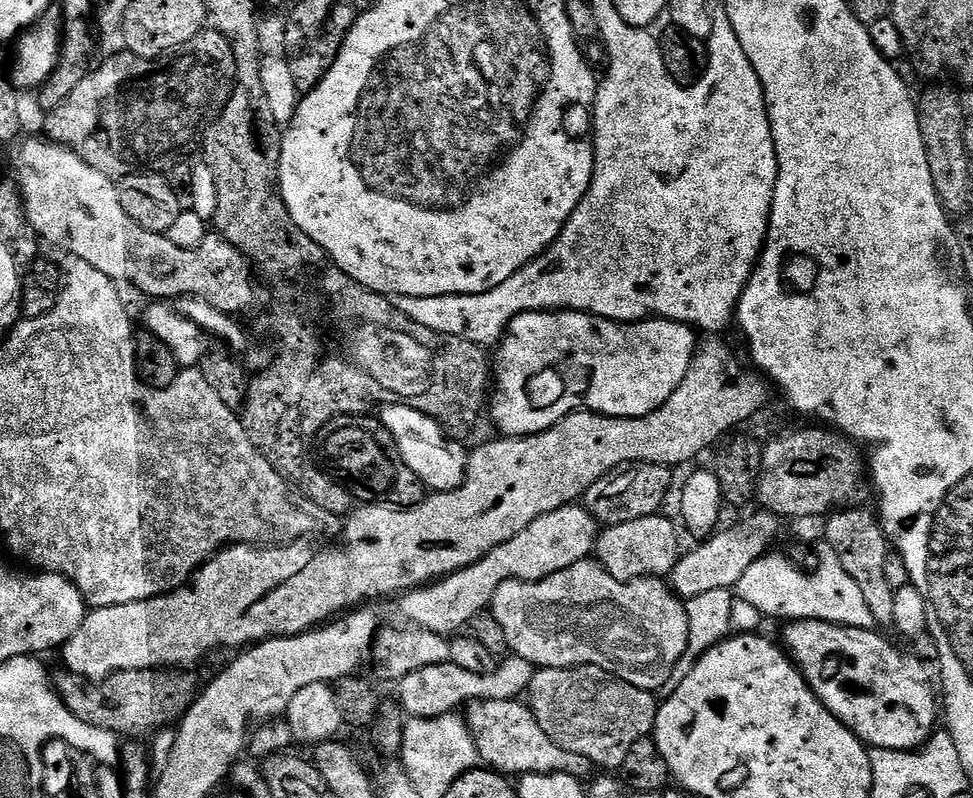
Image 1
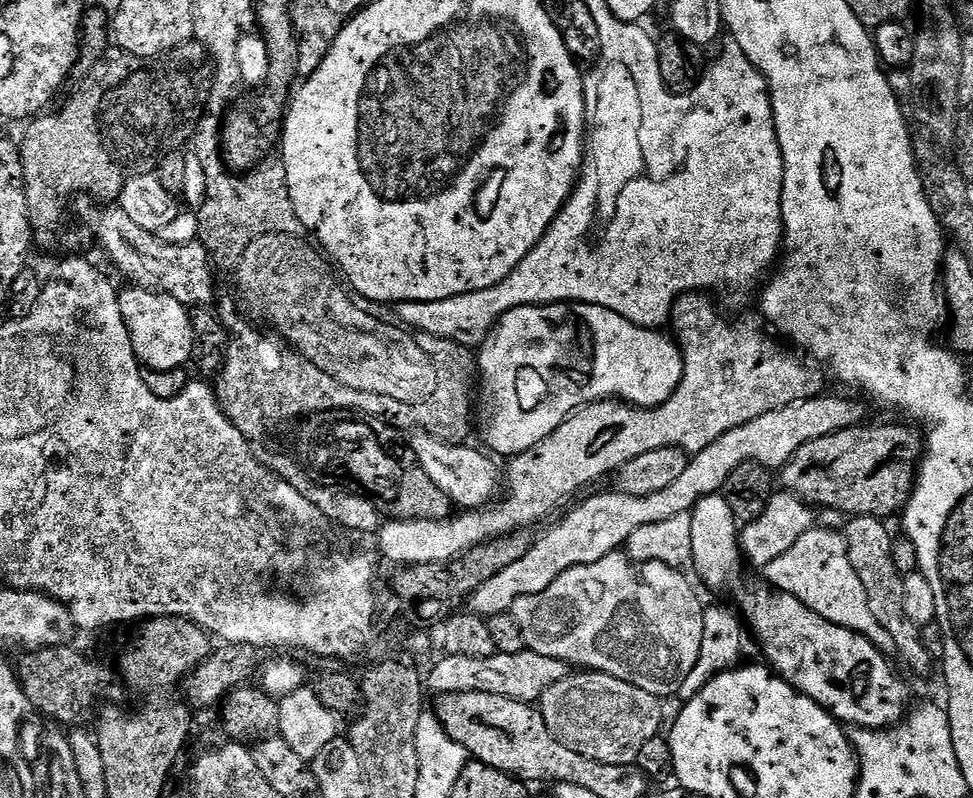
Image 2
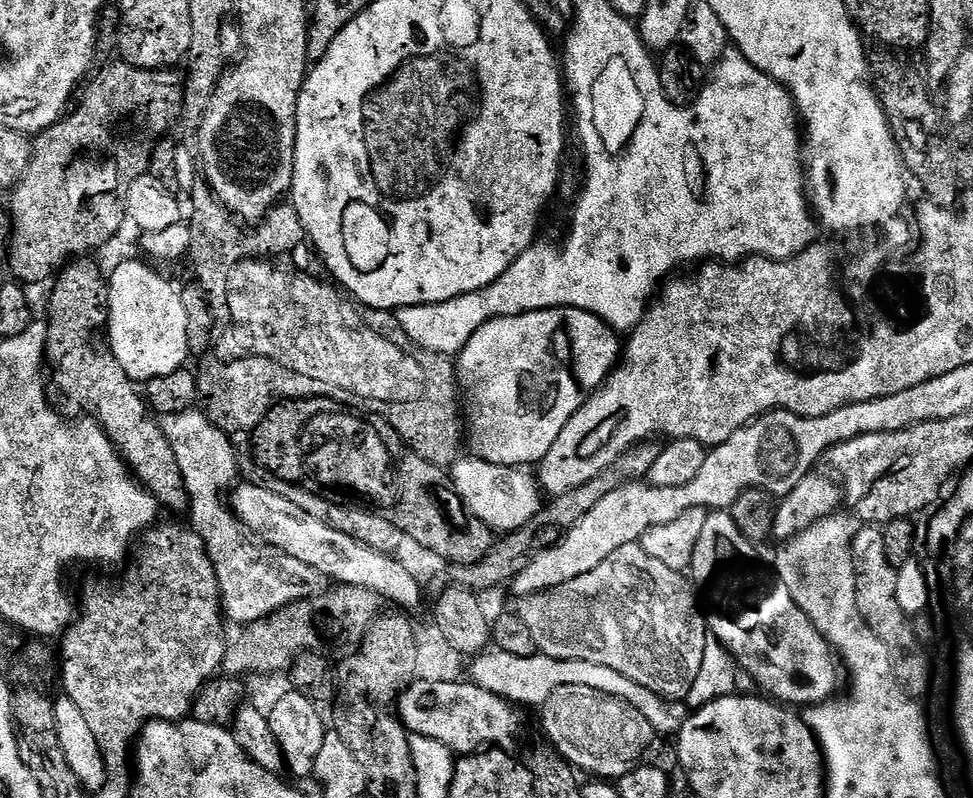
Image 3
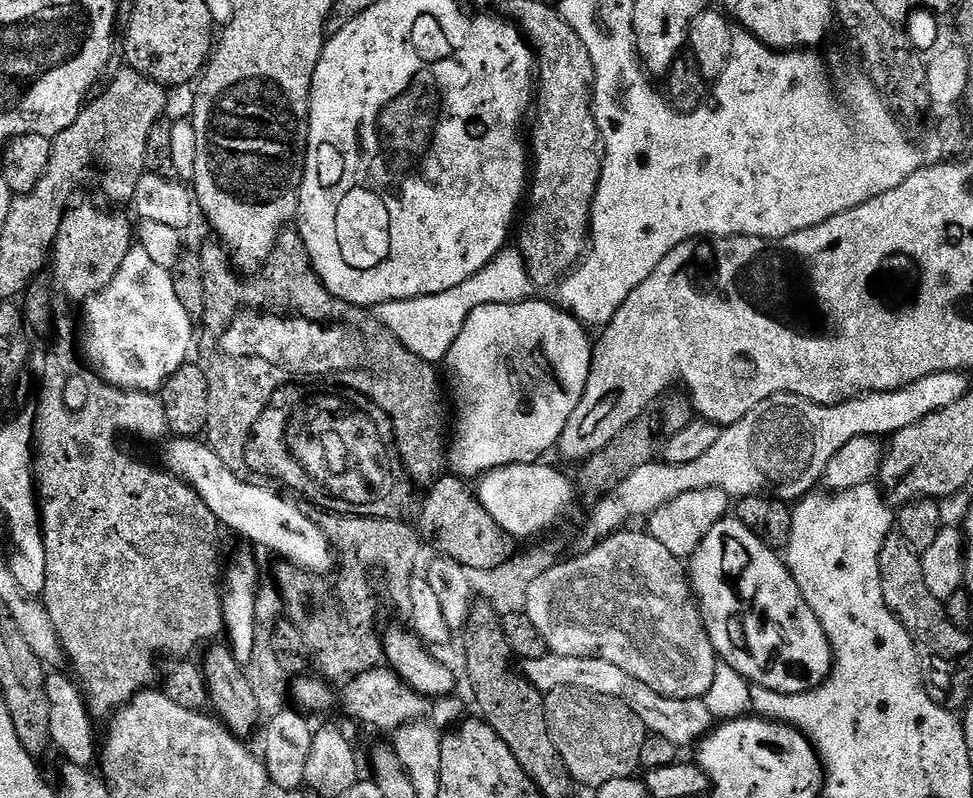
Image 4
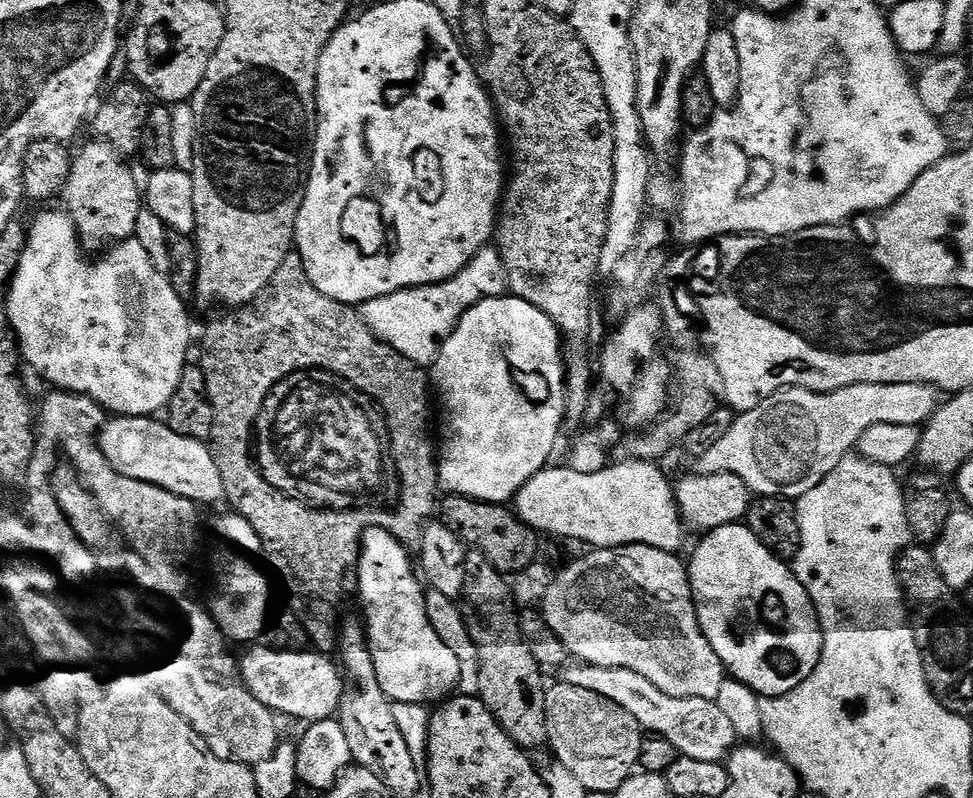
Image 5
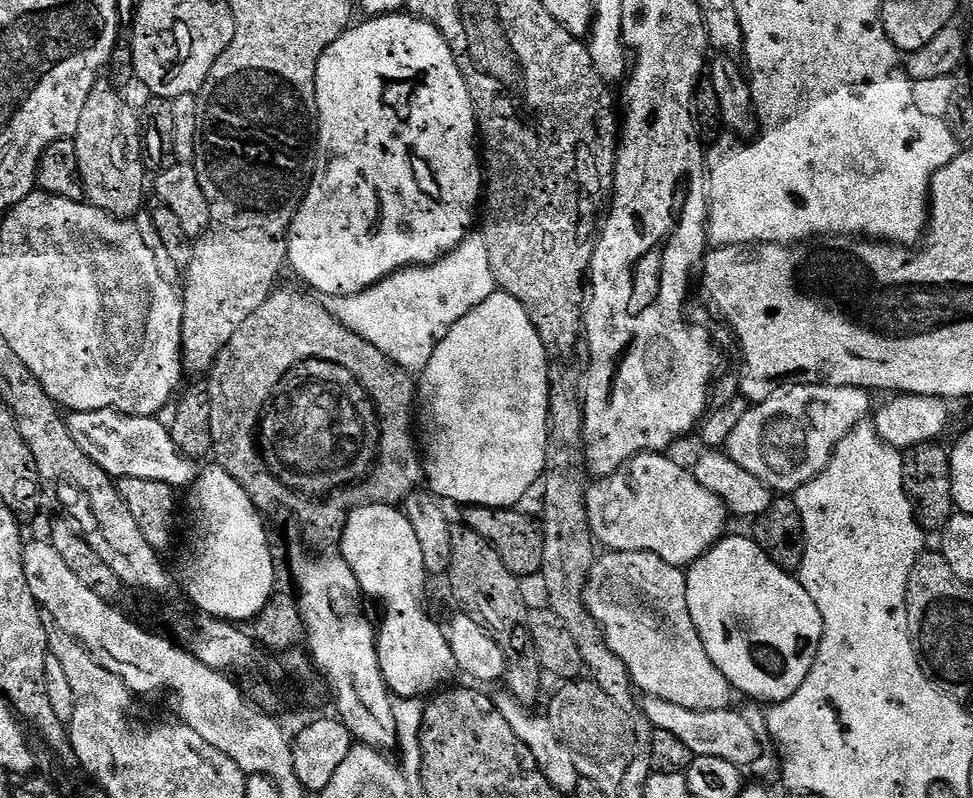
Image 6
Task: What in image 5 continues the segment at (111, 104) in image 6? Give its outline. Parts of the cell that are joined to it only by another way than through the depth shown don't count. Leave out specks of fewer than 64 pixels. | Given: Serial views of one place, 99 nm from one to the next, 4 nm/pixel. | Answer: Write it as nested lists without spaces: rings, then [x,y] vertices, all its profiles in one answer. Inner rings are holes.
[[[92,138],[72,157],[72,169],[62,193],[63,207],[76,227],[81,245],[89,249],[103,249],[113,242],[130,240],[137,235],[136,219],[140,216],[140,208],[142,212],[142,188],[136,185],[135,174],[124,165],[120,156],[123,155],[107,140]]]

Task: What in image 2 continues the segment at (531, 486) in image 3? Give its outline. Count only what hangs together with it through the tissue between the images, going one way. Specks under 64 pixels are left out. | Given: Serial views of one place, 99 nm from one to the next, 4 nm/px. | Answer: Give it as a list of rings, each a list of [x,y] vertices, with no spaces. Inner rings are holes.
[[[423,434],[413,435],[411,439],[412,453],[419,460],[422,470],[430,478],[430,482],[434,482],[438,490],[442,490],[442,494],[451,498],[453,505],[464,510],[483,507],[497,495],[496,487],[499,484],[501,487],[502,484],[501,473],[500,476],[496,473],[497,461],[481,451],[479,447],[476,449],[468,448],[469,446],[464,444],[447,444],[439,441],[438,438]]]

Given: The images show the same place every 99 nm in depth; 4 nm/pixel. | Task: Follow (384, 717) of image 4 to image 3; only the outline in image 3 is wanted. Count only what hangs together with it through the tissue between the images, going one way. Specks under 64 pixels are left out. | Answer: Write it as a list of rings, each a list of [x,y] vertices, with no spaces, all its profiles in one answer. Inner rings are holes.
[[[415,679],[399,696],[398,717],[413,736],[434,738],[434,742],[442,742],[453,754],[471,754],[491,746],[496,750],[515,749],[516,735],[520,732],[520,720],[516,717],[517,709],[509,701],[498,694],[490,694],[490,690],[482,690],[482,686],[471,682],[426,682]]]

